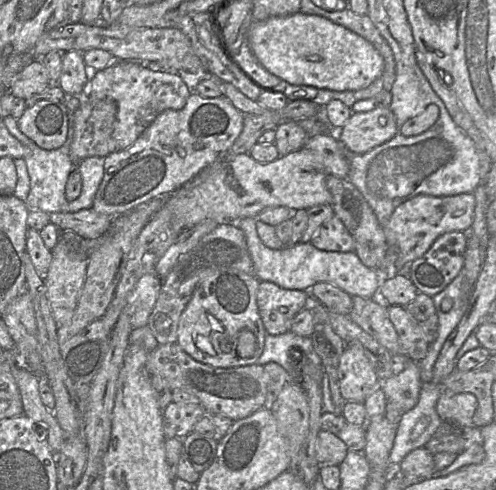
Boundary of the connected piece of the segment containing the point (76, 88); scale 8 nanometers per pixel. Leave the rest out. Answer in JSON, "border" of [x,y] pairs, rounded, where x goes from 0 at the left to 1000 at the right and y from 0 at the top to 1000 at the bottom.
{"border":[[[143,102],[127,108],[125,145],[115,171],[135,196],[165,196],[177,178],[183,149],[167,108]]]}

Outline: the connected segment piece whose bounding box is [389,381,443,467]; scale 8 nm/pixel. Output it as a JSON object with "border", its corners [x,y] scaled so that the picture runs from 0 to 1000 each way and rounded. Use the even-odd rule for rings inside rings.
{"border":[[[851,782],[841,824],[808,847],[784,929],[786,953],[802,953],[821,927],[855,912],[891,867],[879,837],[889,802],[889,786]]]}

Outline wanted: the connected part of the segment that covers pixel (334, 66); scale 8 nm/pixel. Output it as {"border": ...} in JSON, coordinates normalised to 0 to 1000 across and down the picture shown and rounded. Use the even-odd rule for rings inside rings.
{"border":[[[599,24],[524,43],[508,37],[484,73],[494,106],[502,92],[532,139],[589,173],[681,188],[714,186],[742,178],[772,147],[772,118],[746,86],[641,31]]]}

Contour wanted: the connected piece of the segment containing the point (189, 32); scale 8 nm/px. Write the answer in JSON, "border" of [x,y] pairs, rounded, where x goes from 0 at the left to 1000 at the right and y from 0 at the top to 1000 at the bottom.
{"border":[[[417,24],[347,37],[325,53],[351,53],[377,73],[391,108],[403,118],[421,153],[468,171],[510,206],[520,202],[526,192],[522,178],[444,100]]]}

